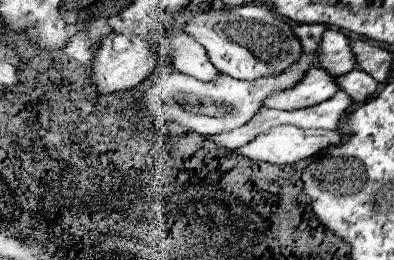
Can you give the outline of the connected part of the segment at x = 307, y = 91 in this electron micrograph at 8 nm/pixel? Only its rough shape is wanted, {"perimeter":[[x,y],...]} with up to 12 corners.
{"perimeter":[[309,68],[293,88],[269,94],[263,106],[307,108],[339,88],[331,74]]}

